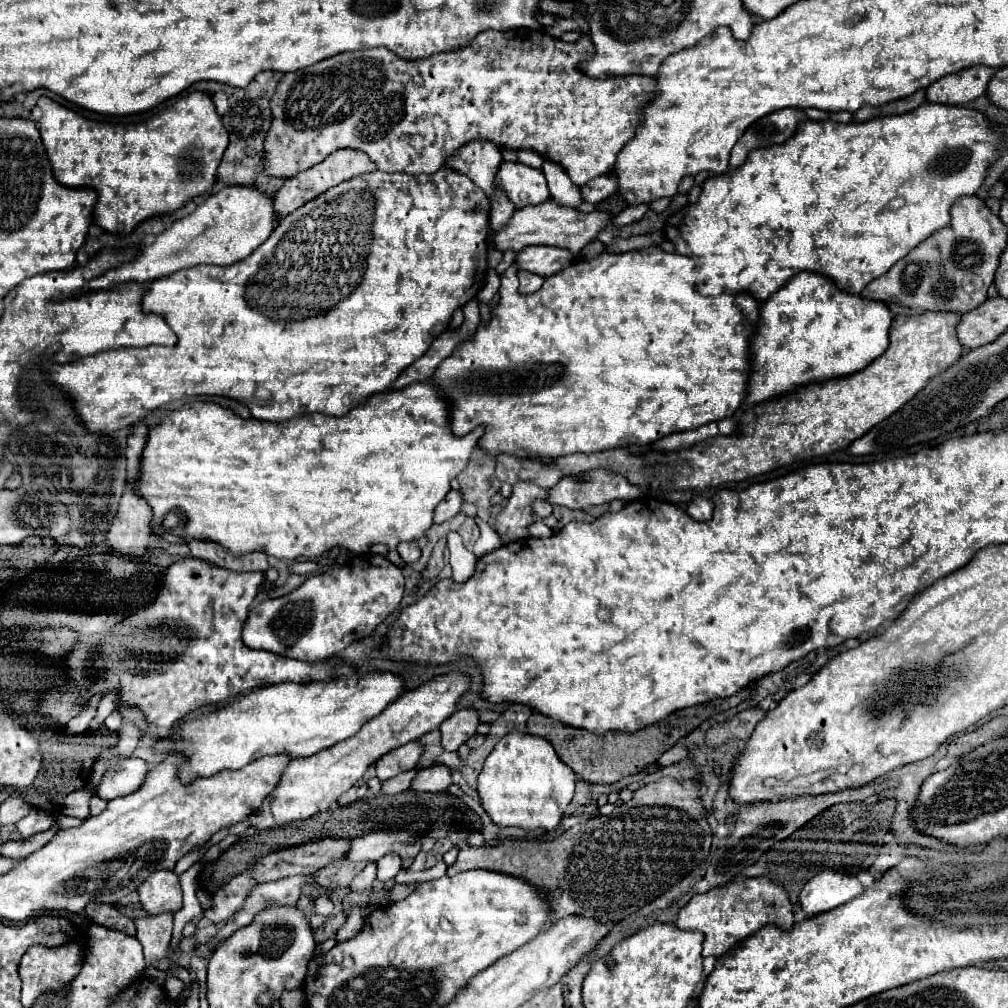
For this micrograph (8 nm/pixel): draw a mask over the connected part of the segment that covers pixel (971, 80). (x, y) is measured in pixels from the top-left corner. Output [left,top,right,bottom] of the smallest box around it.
[925,67,993,105]

